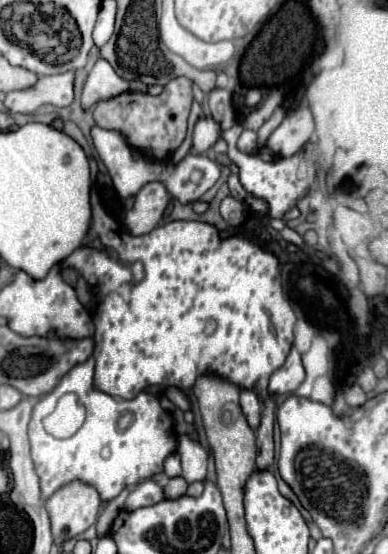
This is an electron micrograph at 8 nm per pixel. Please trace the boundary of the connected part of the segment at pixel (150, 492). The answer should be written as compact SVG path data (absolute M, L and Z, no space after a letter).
M145 480L145 482L141 482L139 486L135 486L135 490L129 492L127 502L125 502L125 510L127 510L127 512L133 512L133 510L137 510L137 508L157 504L159 500L165 500L163 488L161 488L155 480Z

